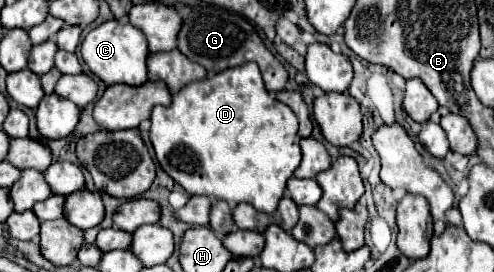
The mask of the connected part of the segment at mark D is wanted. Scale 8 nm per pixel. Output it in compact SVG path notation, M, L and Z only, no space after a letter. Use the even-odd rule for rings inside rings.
M246 62L242 66L236 66L236 68L228 68L228 70L222 70L218 74L210 74L206 76L204 80L198 80L198 82L190 82L186 84L178 94L172 96L172 104L170 106L154 106L152 108L152 116L150 116L150 142L154 146L154 152L156 152L156 160L160 162L162 170L174 178L174 182L178 182L188 194L200 194L200 196L208 196L208 198L214 198L214 200L226 200L226 202L248 202L252 204L258 212L266 212L266 214L272 214L278 206L278 200L282 198L282 192L286 188L286 180L292 176L292 172L298 168L300 164L300 146L298 146L298 120L294 116L294 112L278 102L276 98L272 98L268 94L268 90L264 88L264 82L262 82L262 76L260 76L260 68L256 62Z

